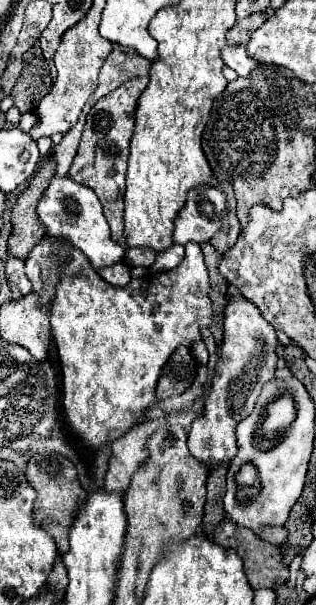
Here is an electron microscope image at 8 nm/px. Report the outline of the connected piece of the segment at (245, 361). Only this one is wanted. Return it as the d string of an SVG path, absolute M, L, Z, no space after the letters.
M231 297L225 309L225 333L221 345L221 359L215 369L215 377L209 387L209 395L205 399L203 415L193 421L193 427L187 437L189 453L205 463L209 469L217 465L229 465L237 453L235 445L235 427L243 421L251 411L253 405L263 389L265 383L275 379L275 365L277 365L277 335L275 329L261 317L259 309L241 297Z

